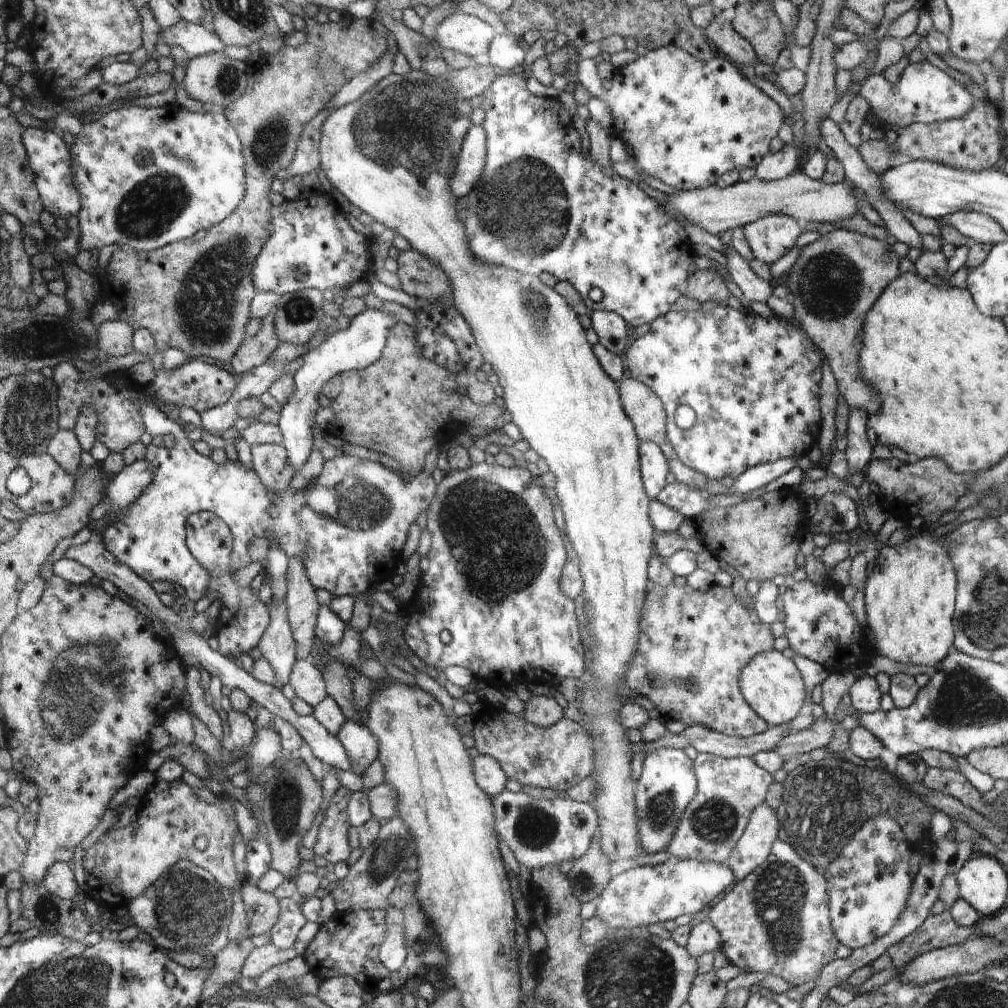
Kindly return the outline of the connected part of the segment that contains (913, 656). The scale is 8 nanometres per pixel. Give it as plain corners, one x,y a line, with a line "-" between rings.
923,530
923,533
916,535
903,544
895,546
885,545
880,551
874,554
875,566
870,576
867,577
865,586
862,588
865,598
865,612
868,630
874,634
874,648
884,658
890,658
898,664
918,664
918,666
938,665
948,657
948,650
952,648
952,614
954,614
954,596
956,596
956,574
953,561
950,560
950,550
946,548
943,537
934,538
930,536
931,530

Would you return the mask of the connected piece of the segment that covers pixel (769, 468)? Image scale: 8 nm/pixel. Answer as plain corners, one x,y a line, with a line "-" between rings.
785,458
776,462
757,464
756,467
749,468
744,474
737,476
736,480
734,479
734,484
729,488
728,495
732,495
734,492
736,495
743,495
761,486
766,486
768,482
772,482
778,476
786,474
797,466
796,461
795,458

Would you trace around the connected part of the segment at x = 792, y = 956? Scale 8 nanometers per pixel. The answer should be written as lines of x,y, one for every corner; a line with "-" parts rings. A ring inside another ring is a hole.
782,837
774,842
772,854
766,862
758,866
748,878
738,880
734,888
711,908
708,916
719,932
719,948
729,962
750,972
768,972
794,986
800,986
809,980
818,979
826,964
837,958
836,949
840,941
831,927
826,879

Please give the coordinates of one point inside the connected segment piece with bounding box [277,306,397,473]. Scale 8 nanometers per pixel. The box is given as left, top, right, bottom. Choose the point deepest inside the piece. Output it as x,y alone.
358,346

